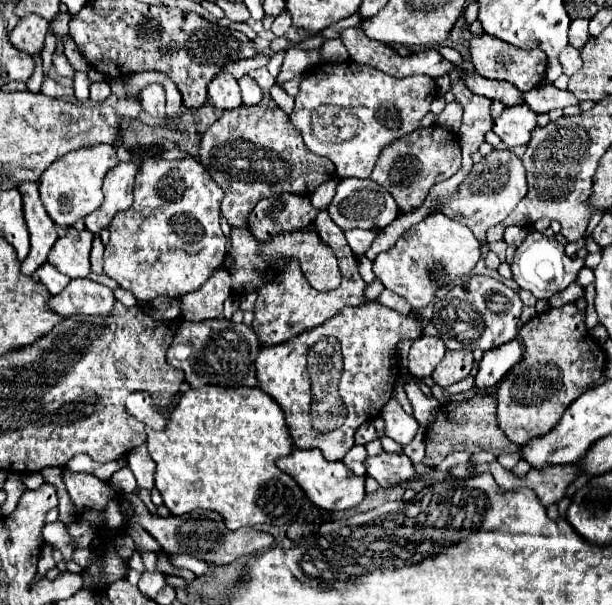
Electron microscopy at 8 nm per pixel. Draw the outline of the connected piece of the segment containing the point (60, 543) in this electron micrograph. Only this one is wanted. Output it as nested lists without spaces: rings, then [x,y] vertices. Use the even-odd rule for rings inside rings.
[[[61,521],[48,523],[42,529],[42,536],[47,544],[62,553],[63,559],[57,563],[57,567],[61,571],[65,571],[67,569],[67,561],[72,558],[72,554],[75,551],[75,545],[73,545],[73,540],[67,531],[66,525]]]

